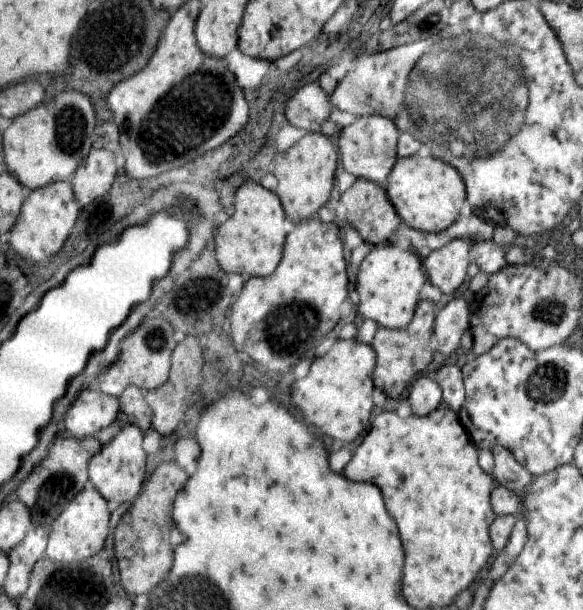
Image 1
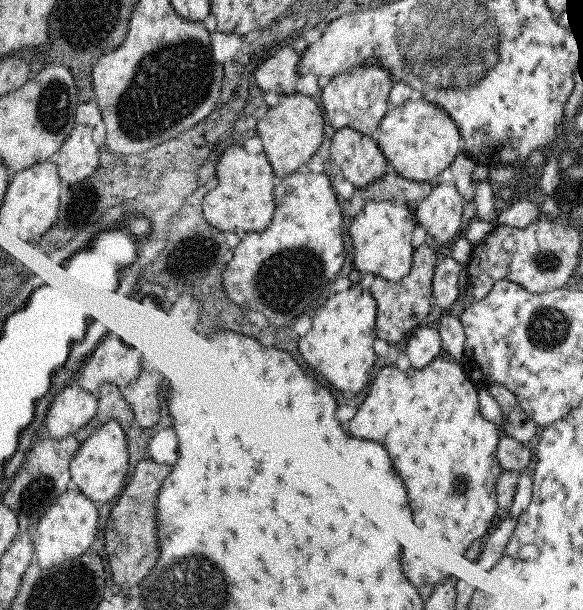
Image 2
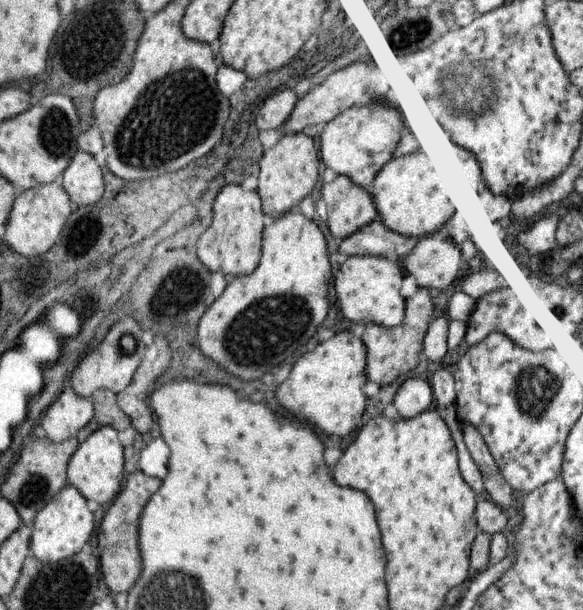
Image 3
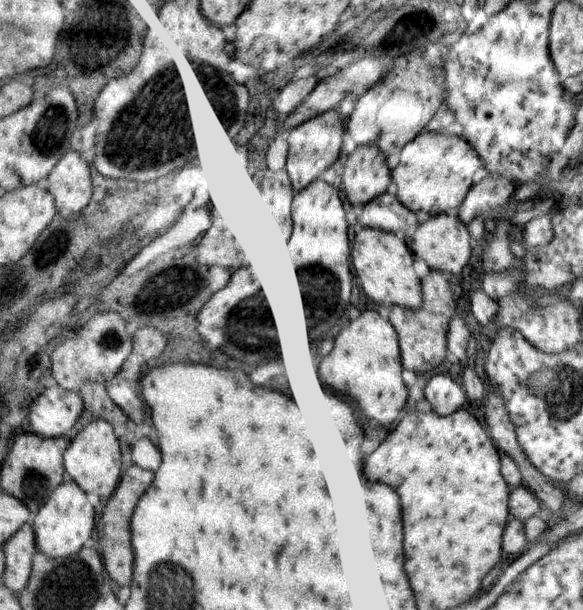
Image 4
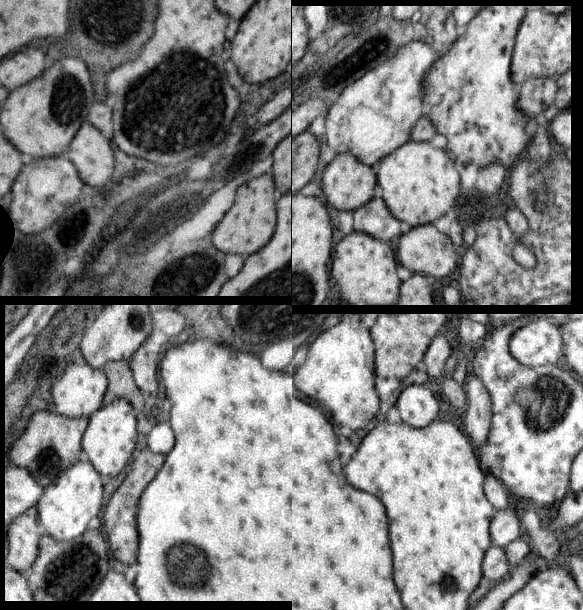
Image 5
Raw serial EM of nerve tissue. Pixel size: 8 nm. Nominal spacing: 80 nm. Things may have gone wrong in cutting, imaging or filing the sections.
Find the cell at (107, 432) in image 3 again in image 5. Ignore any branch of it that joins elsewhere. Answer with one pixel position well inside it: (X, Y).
(112, 435)

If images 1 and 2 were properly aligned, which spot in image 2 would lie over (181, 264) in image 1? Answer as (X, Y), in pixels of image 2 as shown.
(174, 233)

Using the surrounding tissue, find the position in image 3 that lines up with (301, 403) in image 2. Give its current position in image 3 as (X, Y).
(278, 454)

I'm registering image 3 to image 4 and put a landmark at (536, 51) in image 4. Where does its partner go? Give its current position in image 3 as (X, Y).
(531, 48)

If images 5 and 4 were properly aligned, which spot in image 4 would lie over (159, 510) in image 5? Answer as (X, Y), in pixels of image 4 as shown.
(144, 527)

